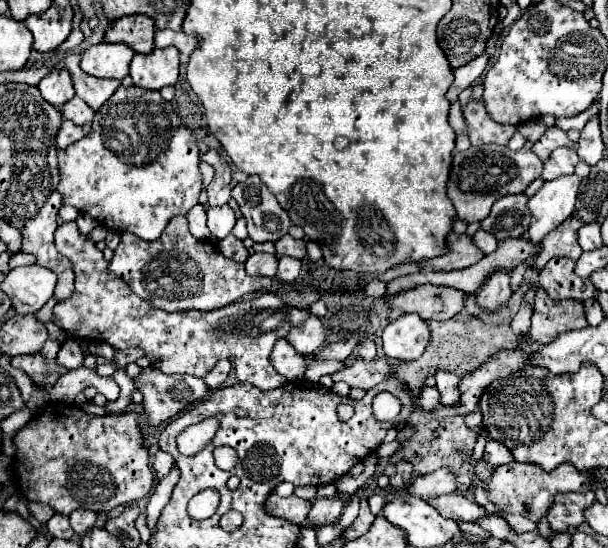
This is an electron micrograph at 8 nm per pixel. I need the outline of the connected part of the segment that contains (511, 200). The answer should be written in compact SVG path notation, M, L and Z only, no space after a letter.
M508 194L494 202L492 212L488 218L482 220L482 228L492 232L498 240L502 238L518 238L522 236L528 226L532 212L528 210L528 196L526 194Z

